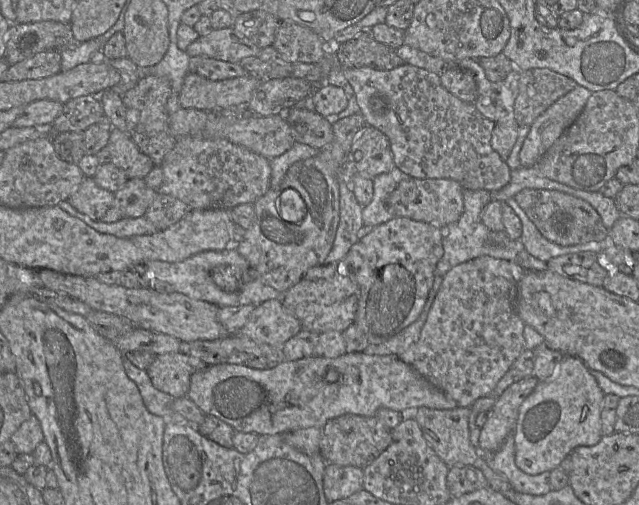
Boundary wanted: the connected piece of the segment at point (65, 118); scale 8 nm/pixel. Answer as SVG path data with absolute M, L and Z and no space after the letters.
M87 95L66 102L52 126L54 133L83 133L91 125L105 120L106 116L98 95Z

